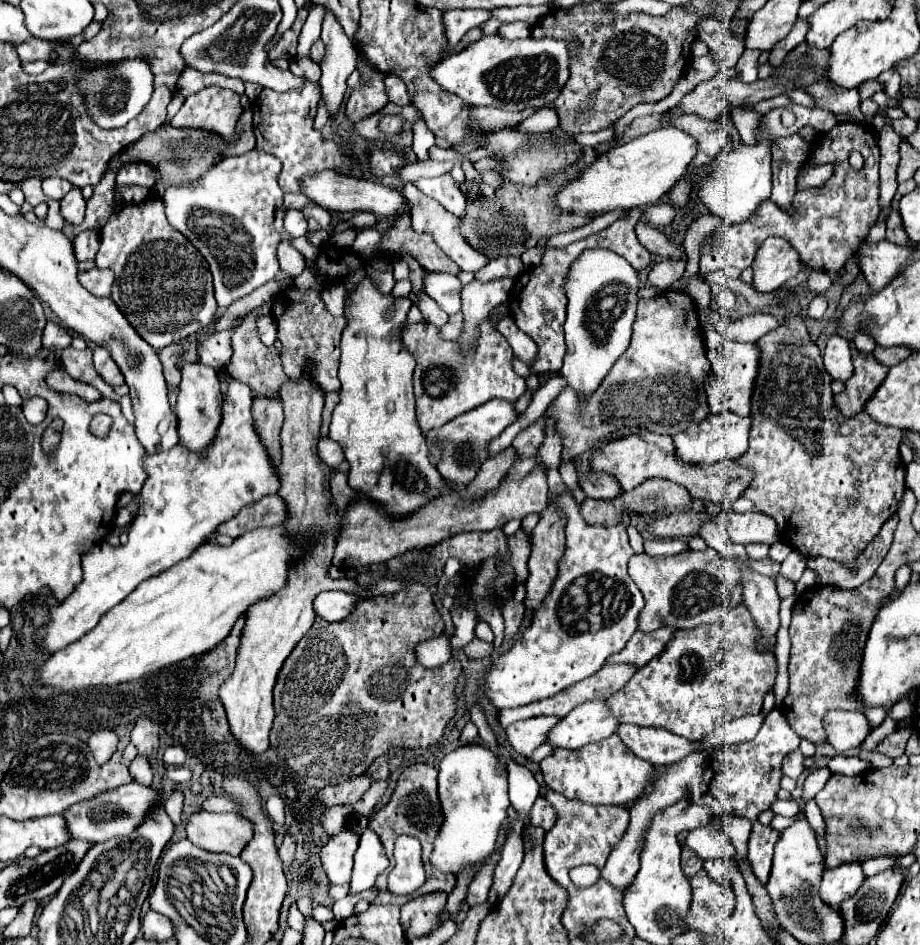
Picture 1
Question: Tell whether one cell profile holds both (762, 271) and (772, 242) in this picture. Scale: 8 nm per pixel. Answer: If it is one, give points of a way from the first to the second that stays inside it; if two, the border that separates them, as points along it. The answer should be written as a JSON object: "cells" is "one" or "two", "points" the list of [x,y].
{"cells":"one","points":[[762,258]]}

